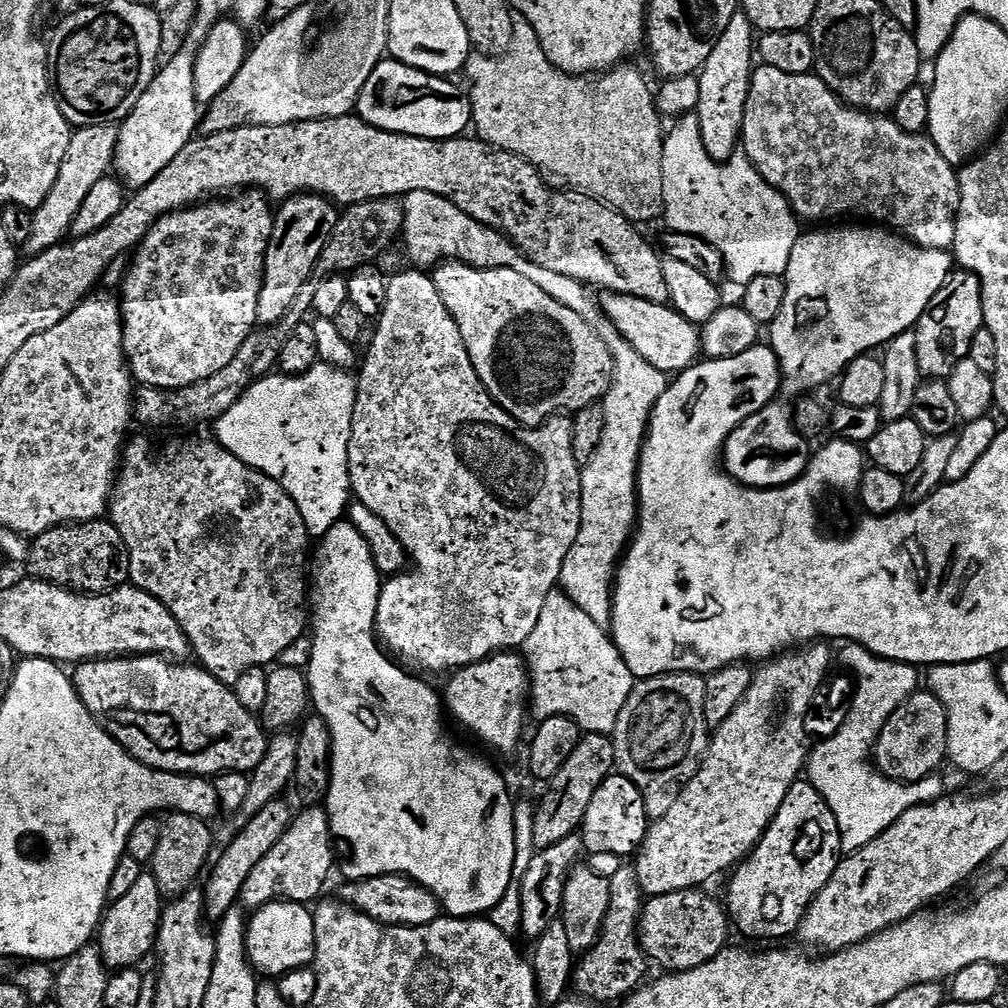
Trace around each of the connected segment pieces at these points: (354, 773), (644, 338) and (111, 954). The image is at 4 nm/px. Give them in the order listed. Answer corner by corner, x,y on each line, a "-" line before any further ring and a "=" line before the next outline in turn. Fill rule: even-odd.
383,651
374,660
356,660
356,654
348,660
342,660
340,668
315,668
310,673
310,704
315,715
321,716
330,730
332,739
332,778
326,793
328,820
332,824
332,834
337,841
348,836
356,844
356,860
360,860
360,872
372,872
377,878
381,876
406,876
410,880
428,888
439,898
443,911
449,916
461,918
480,918
491,913
502,894
513,880
514,858
516,857
516,835
514,834
514,799
508,793
508,784
504,776
484,756
479,756
472,748
464,744
455,744
444,729
446,708
442,696
435,692
424,680
411,676
399,668
395,659
387,660
=
605,291
599,297
600,311
626,338
650,366
665,374
679,374
697,363
701,355
701,329
692,324
675,308
668,304
655,304
637,296
627,296
625,292
=
150,874
140,875
138,883
123,898
111,901
107,905
98,929
98,947
108,969
136,968
139,960
147,958
148,951
151,953
155,949
156,934
160,931
160,915
165,907
165,897
161,896
158,882

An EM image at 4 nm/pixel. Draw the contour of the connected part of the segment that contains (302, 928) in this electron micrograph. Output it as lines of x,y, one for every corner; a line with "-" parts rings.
276,900
273,904
267,904
266,906
262,906
261,908
255,909
251,913
250,919
247,921
248,926
248,936
246,937
246,946
248,947
248,963
252,965
253,969
257,973
263,974
265,972
265,977
268,978
280,978
276,976
284,976
287,972
292,972
295,968
304,968
313,963
316,959
316,943
314,942
314,922
316,921
315,915
305,905
302,904
294,904
291,900

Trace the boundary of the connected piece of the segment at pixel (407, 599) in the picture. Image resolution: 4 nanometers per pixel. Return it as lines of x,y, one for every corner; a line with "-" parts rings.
424,270
411,271
400,272
389,279
384,316
432,316
432,336
376,336
368,348
368,353
365,356
363,353
362,363
358,368
356,405
348,443
348,477
355,499
366,505
374,514
378,514
378,518
382,518
386,526
390,526
390,530
402,542
405,552
414,564
416,560
416,568
420,571
420,580
392,578
381,587
375,631
385,645
388,643
397,652
395,655
401,661
409,660
420,668
433,668
434,671
440,672
443,668
459,670
469,664
477,664
490,656
519,649
527,642
528,636
533,633
534,626
538,623
538,614
546,603
547,595
558,588
562,562
566,562
566,554
570,554
570,546
574,546
574,538
578,538
578,526
582,518
582,465
574,458
574,434
571,419
567,415
551,416
539,428
525,428
509,412
502,410
502,406
498,406
486,386
482,386
470,362
470,354
462,342
462,334
450,310
446,310
431,275

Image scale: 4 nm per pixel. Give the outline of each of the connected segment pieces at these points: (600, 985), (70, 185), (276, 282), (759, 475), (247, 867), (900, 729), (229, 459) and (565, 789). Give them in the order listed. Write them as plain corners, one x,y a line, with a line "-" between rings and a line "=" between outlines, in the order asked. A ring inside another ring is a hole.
635,867
620,868
610,876
610,910
604,929
589,952
579,957
572,974
572,984
581,997
597,1005
627,998
645,983
650,957
640,944
640,913
644,911
646,893
640,889
-
600,1003
600,1004
599,1004
=
115,123
95,124
85,128
76,128
70,138
70,146
66,146
66,158
62,158
62,166
58,170
58,178
34,212
34,230
28,239
26,248
29,253
45,252
56,247
71,233
72,222
86,194
98,186
102,177
109,175
113,167
116,152
118,128
=
297,194
290,197
289,200
283,201
279,208
272,221
272,237
264,255
264,281
258,298
256,318
264,326
276,324
286,316
291,304
300,294
303,283
310,278
323,248
331,238
331,232
335,228
338,217
337,205
323,194
=
824,226
821,227
824,228
821,232
805,231
794,242
794,250
790,250
790,262
783,275
786,282
786,302
782,306
782,314
778,314
776,321
770,325
770,332
772,332
770,346
776,351
776,357
780,360
780,370
782,373
779,395
781,397
785,396
789,401
777,398
766,405
757,407
755,414
750,418
746,418
746,422
742,422
737,428
731,429
727,433
728,441
725,444
723,441
722,444
722,468
733,480
737,480
739,484
746,484
749,488
783,488
785,484
793,484
807,470
810,459
810,448
808,452
809,441
796,428
793,401
805,394
815,393
817,391
815,388
822,387
827,380
833,379
832,381
835,381
843,373
844,369
847,368
851,360
856,360
859,356
876,350
872,348
877,348
877,350
883,349
898,334
913,331
916,323
922,318
926,306
930,306
930,298
934,298
934,294
938,294
938,290
942,290
944,283
952,275
954,271
954,256
951,251
943,248
921,248
919,244
915,244
913,240
908,239
907,236
899,231
889,230
884,226
868,227
872,228
832,228
=
284,798
271,800
254,818
248,820
245,828
239,829
236,835
227,841
225,848
228,849
220,857
219,855
215,857
206,876
208,885
203,885
202,888
204,910
209,921
218,922
231,908
237,907
238,901
244,895
246,878
250,878
254,866
258,866
258,862
262,862
262,858
266,858
266,854
270,854
270,850
278,846
278,842
292,825
294,808
291,808
286,801
=
917,690
882,726
882,734
874,749
878,767
885,776
906,784
933,775
940,763
945,763
948,754
948,719
942,702
931,690
=
208,438
198,441
197,444
184,444
174,450
168,448
161,454
160,460
156,460
155,454
152,453
150,441
129,439
122,453
122,463
112,489
110,522
126,542
126,550
130,554
131,583
146,594
158,598
158,602
162,602
162,606
166,606
166,610
174,614
178,626
182,626
186,634
189,649
201,660
197,661
204,671
218,678
218,682
234,686
238,678
246,674
246,670
264,668
279,661
282,652
300,636
305,635
310,624
310,537
302,514
278,482
234,458
234,454
226,451
215,439
=
585,733
581,737
574,752
547,783
540,802
538,800
535,805
533,833
537,851
548,849
562,838
573,836
579,831
594,790
615,771
615,765
616,755
609,735

